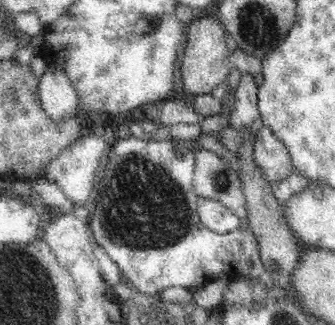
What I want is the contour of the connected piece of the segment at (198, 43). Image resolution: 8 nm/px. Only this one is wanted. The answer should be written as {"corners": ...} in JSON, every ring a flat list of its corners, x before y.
{"corners":[[212,16,194,19,187,25,187,43,181,65,181,80,186,91,196,96,211,93,214,87,227,81,232,65,229,59,231,50,227,47,224,30,223,24]]}

